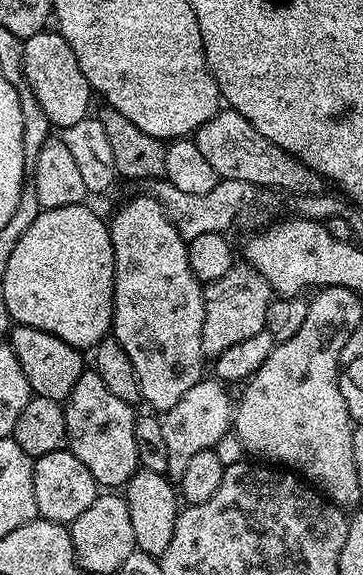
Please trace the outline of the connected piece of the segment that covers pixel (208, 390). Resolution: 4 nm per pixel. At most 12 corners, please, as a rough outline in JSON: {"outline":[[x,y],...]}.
{"outline":[[203,377],[160,416],[170,476],[235,423],[230,388]]}

